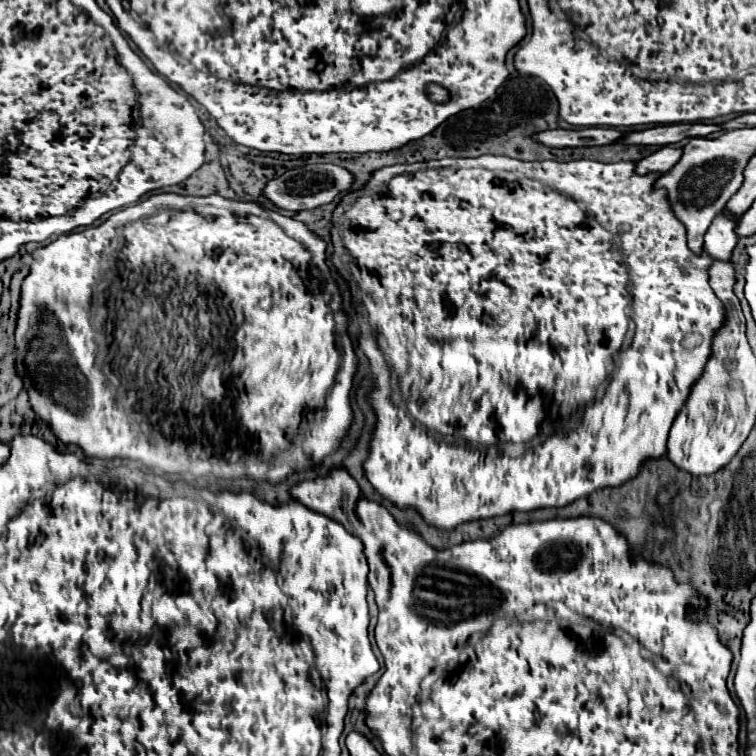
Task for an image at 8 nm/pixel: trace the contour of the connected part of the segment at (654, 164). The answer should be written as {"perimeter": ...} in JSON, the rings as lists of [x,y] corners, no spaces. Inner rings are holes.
{"perimeter":[[[662,147],[660,151],[644,157],[642,161],[636,163],[636,171],[640,175],[648,173],[648,171],[658,171],[658,173],[668,173],[678,161],[680,161],[680,155],[682,155],[682,149],[680,147]]]}

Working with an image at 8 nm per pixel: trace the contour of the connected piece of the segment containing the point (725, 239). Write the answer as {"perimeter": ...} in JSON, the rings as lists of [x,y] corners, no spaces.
{"perimeter":[[[720,211],[714,217],[712,225],[708,227],[708,231],[704,235],[704,249],[714,259],[730,259],[732,249],[738,241],[738,235],[736,235],[736,221],[738,219],[740,219],[738,215],[732,215],[726,211]]]}

